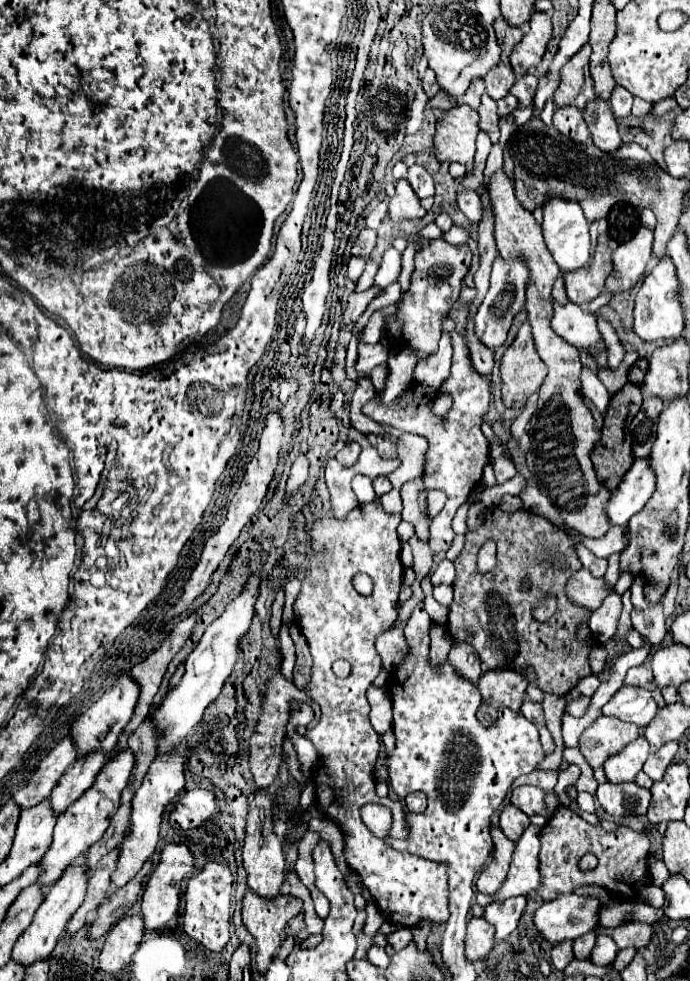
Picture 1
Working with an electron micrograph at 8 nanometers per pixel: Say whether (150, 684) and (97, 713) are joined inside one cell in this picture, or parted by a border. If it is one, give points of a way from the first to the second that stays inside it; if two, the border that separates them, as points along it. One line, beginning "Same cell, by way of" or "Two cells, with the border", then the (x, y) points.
Two cells, with the border (116, 748), (119, 737), (123, 734), (127, 723), (131, 721), (132, 716), (135, 714), (136, 704), (139, 702), (140, 685), (130, 674)

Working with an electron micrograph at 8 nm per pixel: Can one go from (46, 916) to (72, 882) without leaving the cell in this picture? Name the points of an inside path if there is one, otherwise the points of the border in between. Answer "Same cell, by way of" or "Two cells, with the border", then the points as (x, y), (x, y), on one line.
Same cell, by way of (72, 902)

